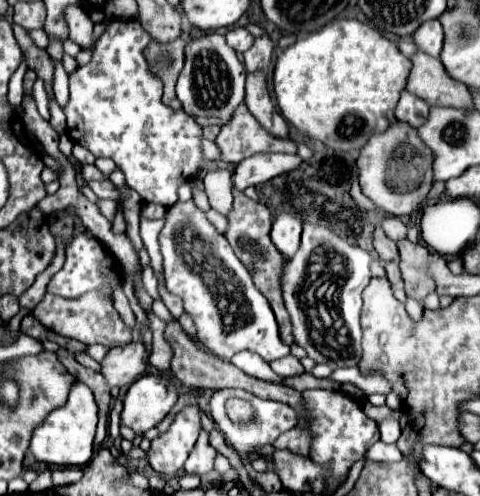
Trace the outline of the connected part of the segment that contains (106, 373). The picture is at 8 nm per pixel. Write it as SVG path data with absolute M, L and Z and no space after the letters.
M130 342L118 348L112 348L110 354L102 360L102 376L110 386L132 384L140 376L146 374L150 362L150 354L144 342Z

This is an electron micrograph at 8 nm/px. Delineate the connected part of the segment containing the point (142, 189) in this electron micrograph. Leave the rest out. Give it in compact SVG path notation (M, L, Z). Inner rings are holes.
M110 20L106 32L96 42L92 60L70 76L70 100L62 112L68 118L68 136L94 156L112 158L126 176L128 188L134 188L142 202L172 206L178 200L176 190L182 182L190 180L200 168L212 170L216 164L208 162L202 154L202 128L196 120L182 110L170 110L162 104L162 80L150 72L144 56L150 40L150 34L142 30L138 20Z

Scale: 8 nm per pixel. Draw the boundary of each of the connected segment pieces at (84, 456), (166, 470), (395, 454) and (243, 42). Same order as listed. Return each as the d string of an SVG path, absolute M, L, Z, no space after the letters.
M74 382L66 404L62 408L54 408L54 412L48 414L44 424L34 430L30 452L36 456L36 460L46 462L46 464L84 466L92 458L96 422L98 422L98 406L94 402L92 390L82 382Z
M198 406L184 408L176 414L174 422L164 434L158 434L150 442L148 462L152 470L160 476L176 476L182 474L184 462L194 448L194 442L200 432L200 416Z
M378 441L368 449L365 457L366 462L374 461L394 462L400 461L403 458L403 455L401 451L398 449L396 443L386 444L382 441Z
M234 28L234 30L230 30L226 34L226 42L236 52L246 52L254 44L254 36L248 30L244 30L244 28Z

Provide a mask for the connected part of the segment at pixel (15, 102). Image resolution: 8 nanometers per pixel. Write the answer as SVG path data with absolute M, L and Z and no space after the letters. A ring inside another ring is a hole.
M22 60L22 64L16 68L16 72L12 74L10 84L8 84L8 100L10 100L10 104L12 104L14 108L16 108L16 106L20 106L20 100L22 100L22 94L24 94L22 78L24 78L26 70L28 70L28 66L26 66L26 62Z

